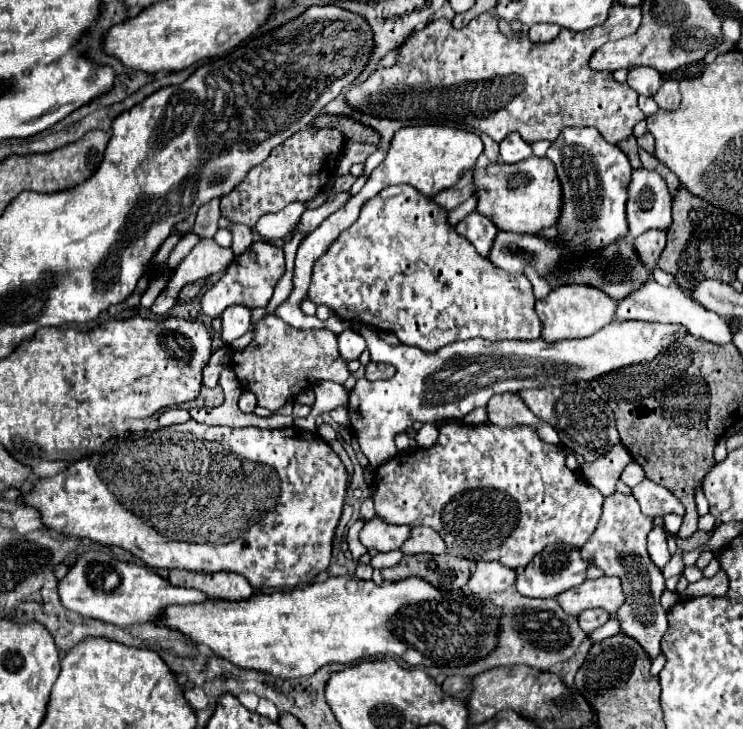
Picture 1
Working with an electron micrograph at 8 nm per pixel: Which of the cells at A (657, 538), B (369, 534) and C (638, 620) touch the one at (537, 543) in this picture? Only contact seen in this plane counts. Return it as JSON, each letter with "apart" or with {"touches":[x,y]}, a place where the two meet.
{"A":"apart","B":{"touches":[392,523]},"C":{"touches":[596,524]}}

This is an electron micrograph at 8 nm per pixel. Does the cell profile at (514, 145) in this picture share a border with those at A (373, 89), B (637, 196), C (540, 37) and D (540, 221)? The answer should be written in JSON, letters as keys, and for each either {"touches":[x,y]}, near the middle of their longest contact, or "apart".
{"A":{"touches":[520,137]},"B":"apart","C":"apart","D":{"touches":[516,162]}}

